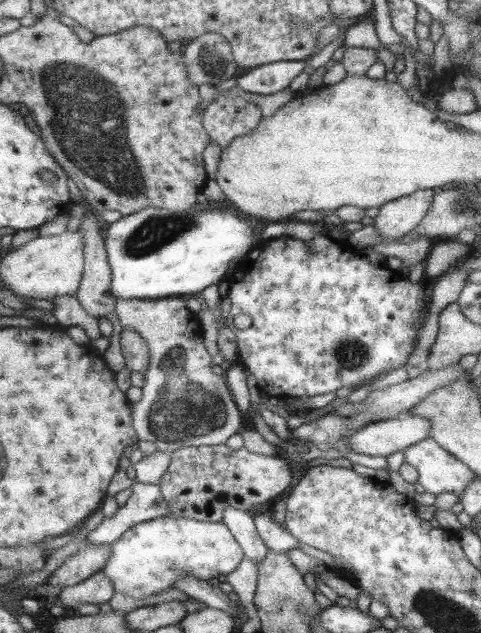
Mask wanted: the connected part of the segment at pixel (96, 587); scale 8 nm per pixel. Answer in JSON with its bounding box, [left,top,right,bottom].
[57,571,113,613]

